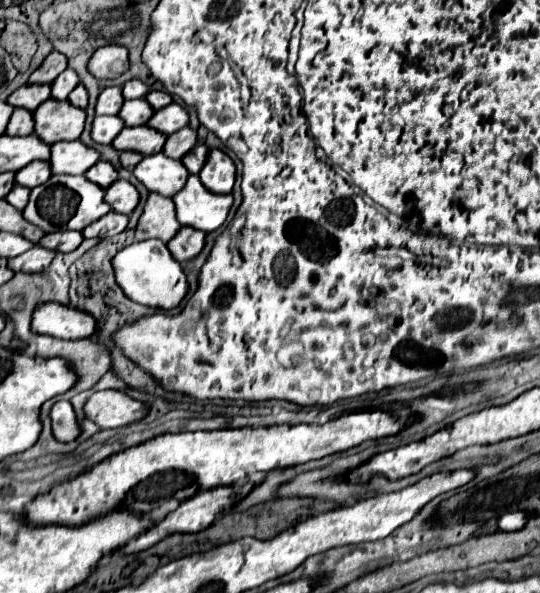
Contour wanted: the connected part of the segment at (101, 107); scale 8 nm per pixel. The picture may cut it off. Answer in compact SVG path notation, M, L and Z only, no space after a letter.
M109 86L99 94L95 110L97 114L119 114L123 102L125 98L121 94L121 86Z

